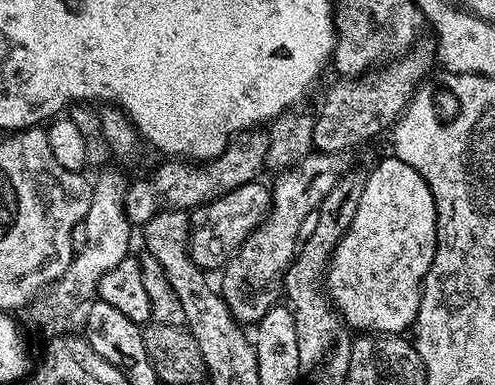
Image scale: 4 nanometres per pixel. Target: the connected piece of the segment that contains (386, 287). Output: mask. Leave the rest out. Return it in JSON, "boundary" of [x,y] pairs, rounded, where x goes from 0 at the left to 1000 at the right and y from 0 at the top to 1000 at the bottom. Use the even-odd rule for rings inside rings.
{"boundary":[[[794,400],[784,403],[784,416],[776,426],[762,429],[758,447],[754,442],[741,447],[739,491],[729,494],[729,525],[721,525],[723,551],[713,556],[709,592],[693,610],[687,634],[677,642],[677,657],[669,662],[657,709],[657,756],[677,800],[689,805],[689,829],[703,855],[713,857],[719,842],[725,842],[723,860],[733,868],[814,868],[824,860],[826,847],[836,844],[842,784],[855,761],[855,722],[871,688],[875,652],[875,532],[871,499],[861,481],[859,462],[851,462],[851,452],[834,442],[834,431],[810,421]]]}

